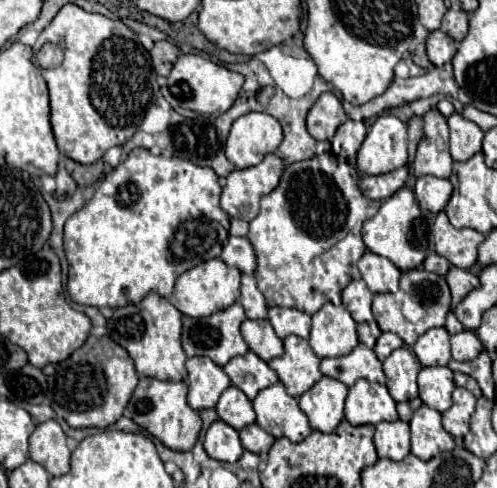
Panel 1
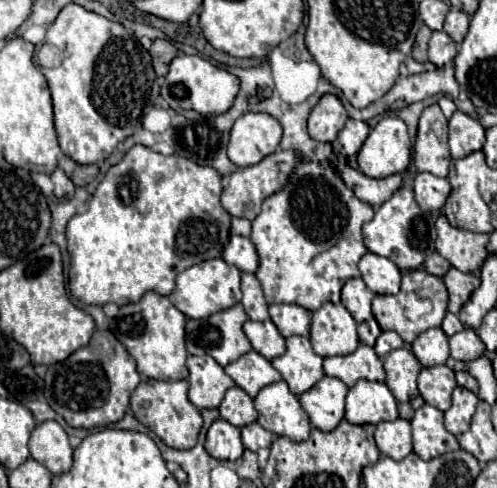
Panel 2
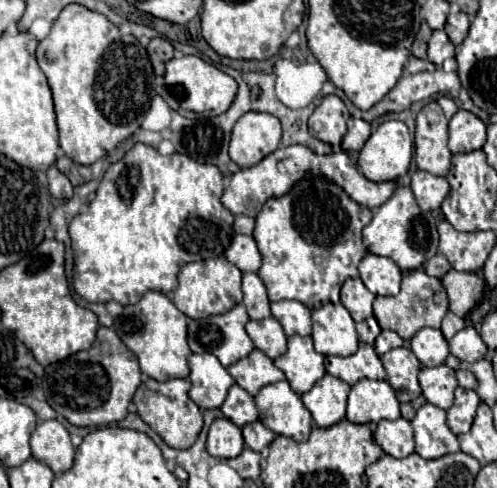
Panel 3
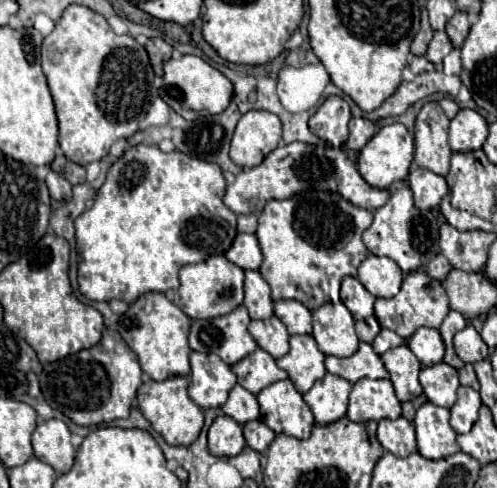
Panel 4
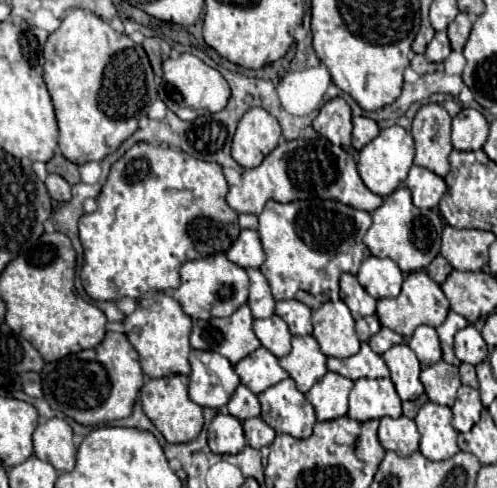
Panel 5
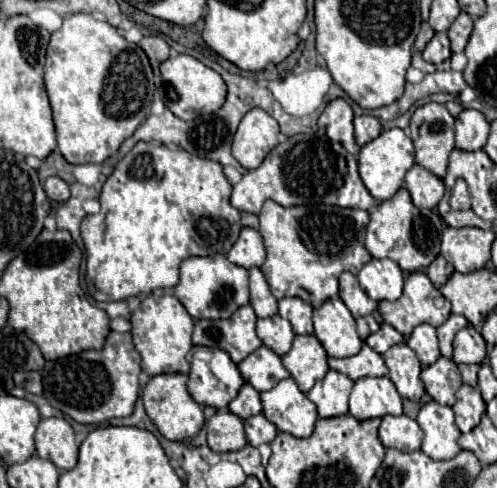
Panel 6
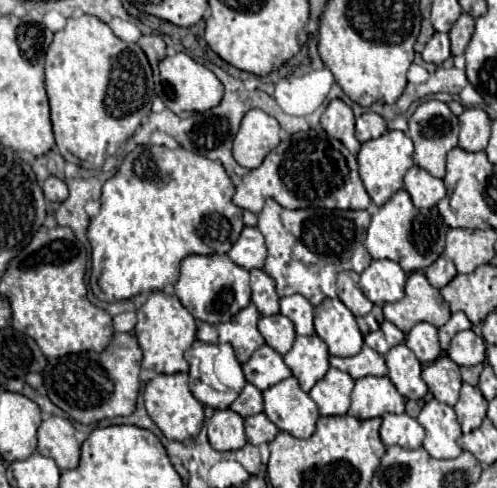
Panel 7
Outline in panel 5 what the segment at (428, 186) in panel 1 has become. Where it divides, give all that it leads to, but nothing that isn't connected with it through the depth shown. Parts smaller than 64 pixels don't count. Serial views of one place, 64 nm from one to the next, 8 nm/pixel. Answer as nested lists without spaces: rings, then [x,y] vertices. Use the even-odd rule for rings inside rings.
[[[422,166],[410,168],[406,186],[412,192],[412,200],[414,200],[416,208],[434,208],[446,192],[444,180]]]

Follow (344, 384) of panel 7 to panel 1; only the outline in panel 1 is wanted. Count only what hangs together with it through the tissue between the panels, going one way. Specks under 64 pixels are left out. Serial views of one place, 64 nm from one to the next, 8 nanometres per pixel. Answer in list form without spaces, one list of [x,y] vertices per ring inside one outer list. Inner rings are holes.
[[[322,376],[308,392],[304,392],[298,402],[302,412],[308,416],[312,430],[332,432],[344,418],[344,400],[348,388],[330,376]]]

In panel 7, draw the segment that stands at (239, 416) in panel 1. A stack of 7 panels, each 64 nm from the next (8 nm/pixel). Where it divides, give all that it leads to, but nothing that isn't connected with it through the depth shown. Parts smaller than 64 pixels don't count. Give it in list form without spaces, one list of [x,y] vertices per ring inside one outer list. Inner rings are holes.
[[[246,384],[244,390],[240,392],[240,396],[232,402],[230,406],[234,412],[238,412],[242,418],[248,418],[252,414],[260,414],[264,408],[262,402],[262,392],[254,386],[254,384]]]

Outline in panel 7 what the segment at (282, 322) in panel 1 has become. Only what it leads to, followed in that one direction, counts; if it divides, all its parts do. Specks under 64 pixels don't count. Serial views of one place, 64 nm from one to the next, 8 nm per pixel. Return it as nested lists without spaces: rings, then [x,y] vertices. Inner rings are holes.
[[[292,294],[292,296],[280,298],[280,312],[294,322],[298,334],[304,334],[304,336],[314,334],[312,304],[304,296]]]

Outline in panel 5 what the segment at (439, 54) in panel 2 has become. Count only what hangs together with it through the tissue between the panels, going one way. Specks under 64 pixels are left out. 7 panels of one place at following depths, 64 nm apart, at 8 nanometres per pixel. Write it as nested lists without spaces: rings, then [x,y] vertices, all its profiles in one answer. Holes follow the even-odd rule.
[[[436,32],[436,36],[432,38],[432,42],[428,44],[424,56],[426,56],[426,60],[430,60],[430,62],[444,62],[450,52],[452,52],[452,50],[450,50],[450,42],[448,42],[446,32]]]

